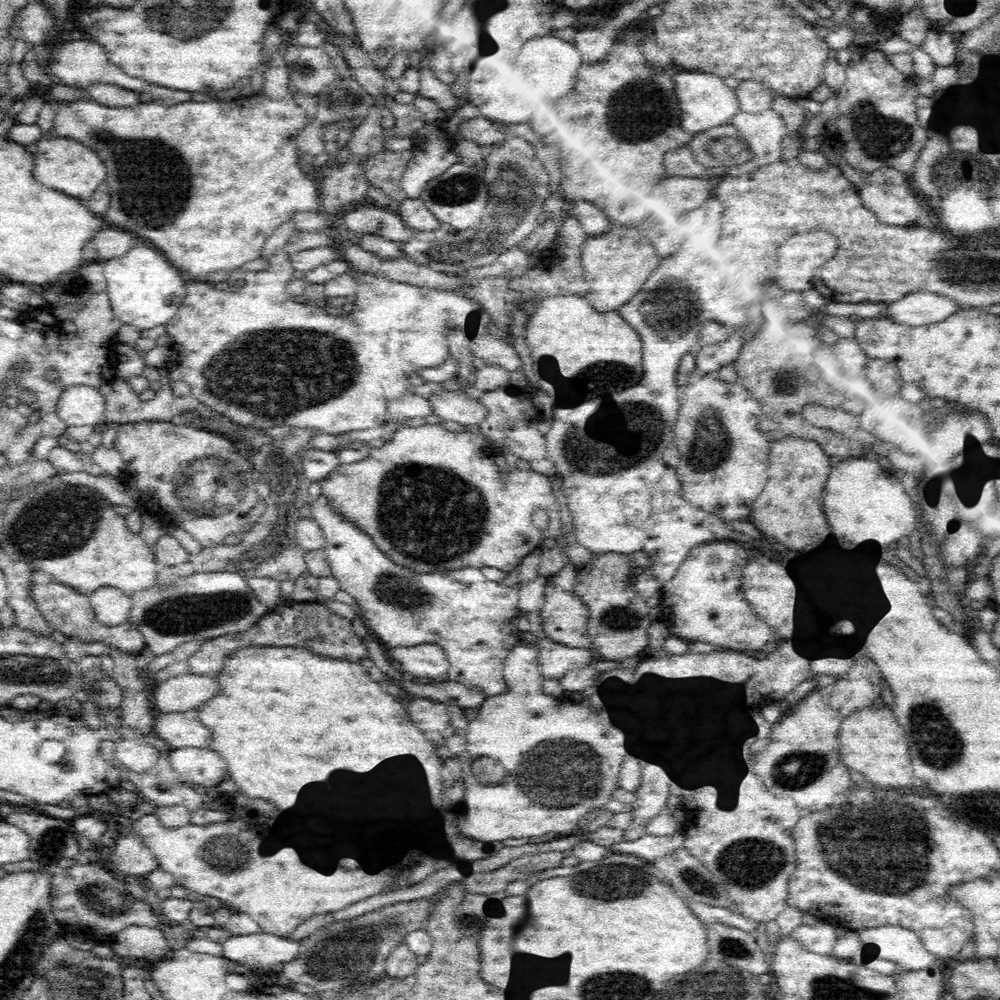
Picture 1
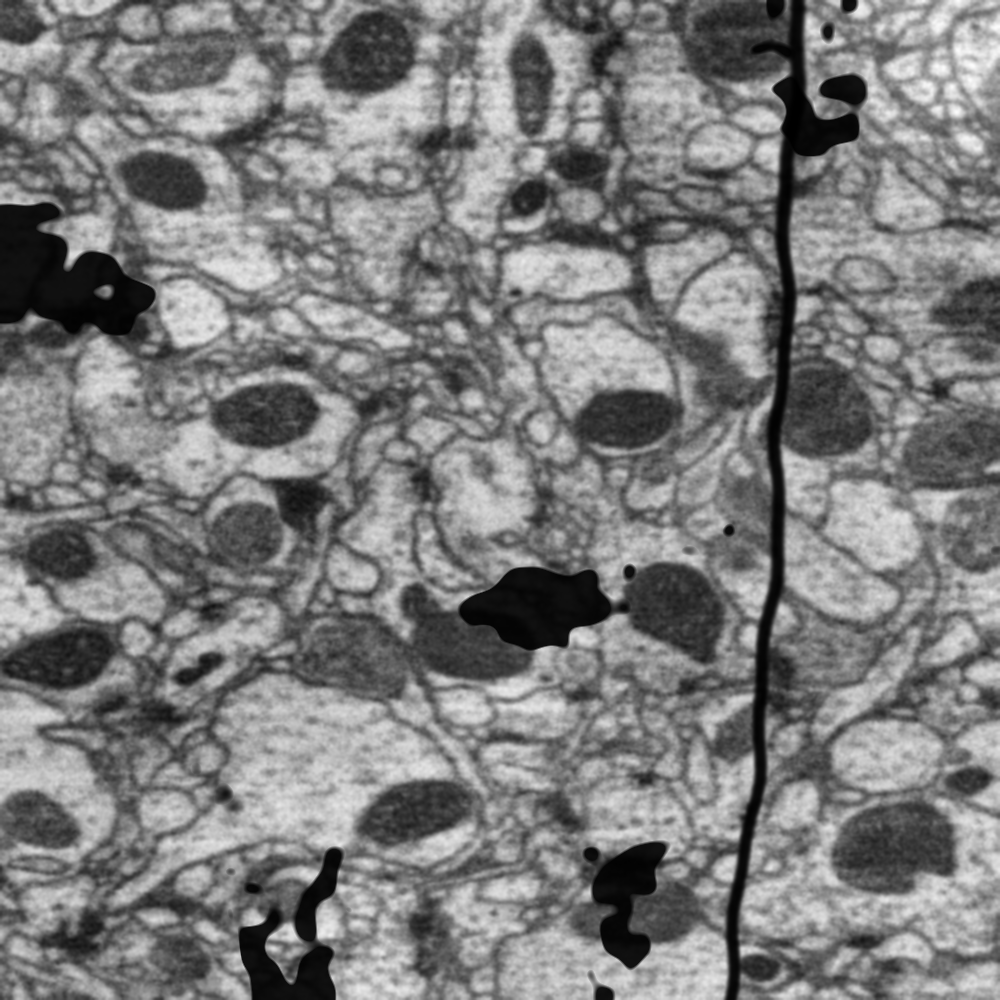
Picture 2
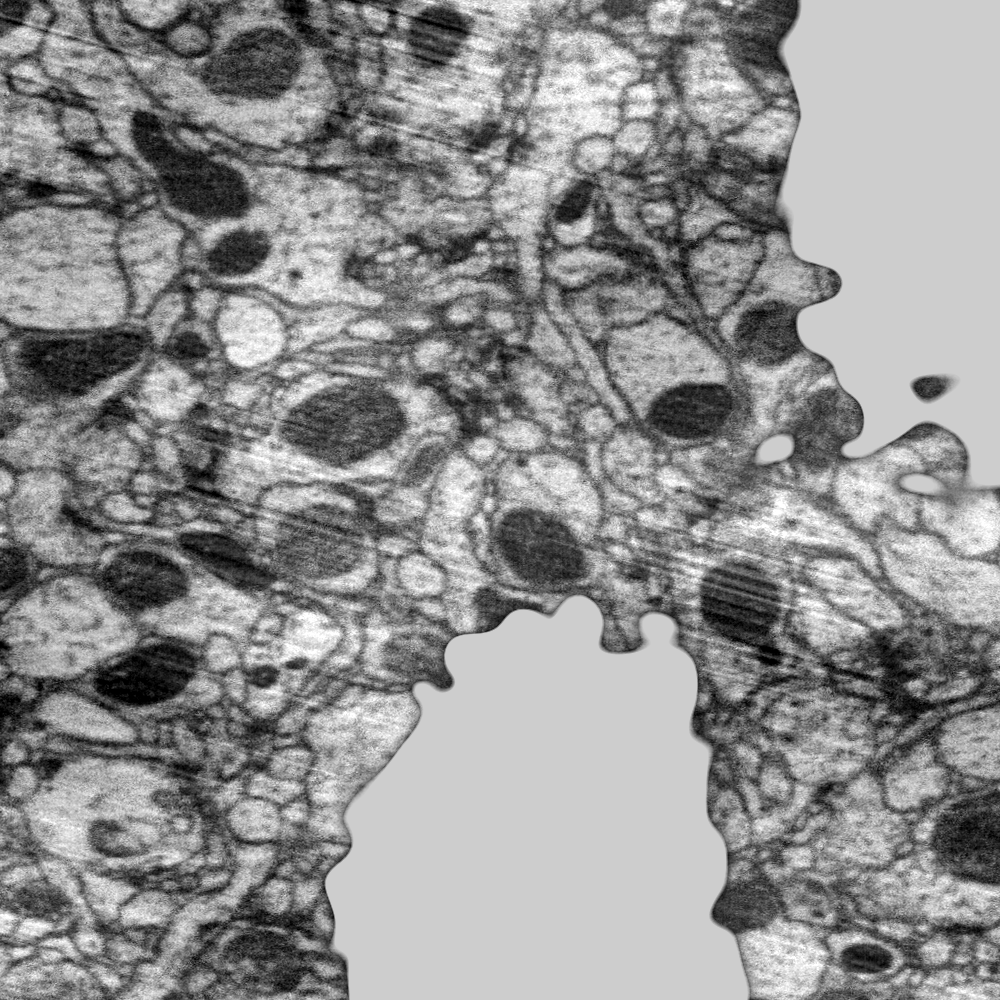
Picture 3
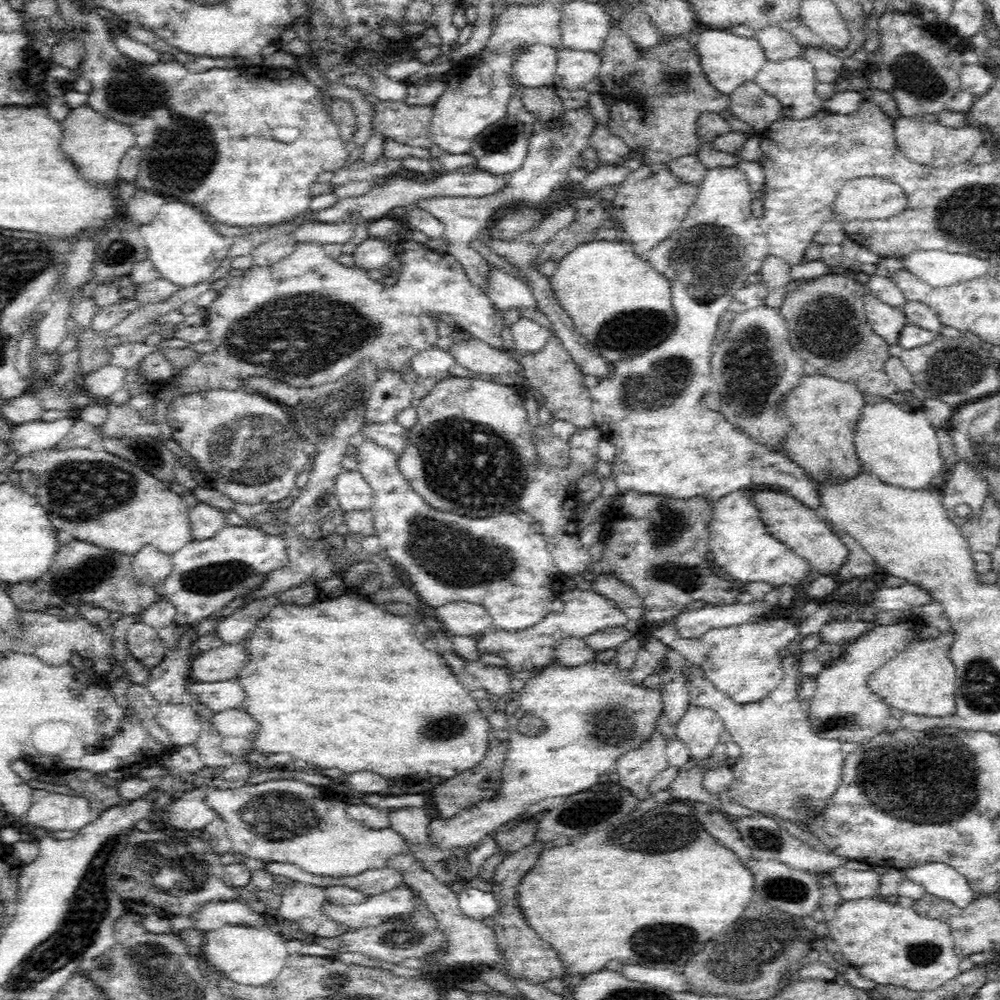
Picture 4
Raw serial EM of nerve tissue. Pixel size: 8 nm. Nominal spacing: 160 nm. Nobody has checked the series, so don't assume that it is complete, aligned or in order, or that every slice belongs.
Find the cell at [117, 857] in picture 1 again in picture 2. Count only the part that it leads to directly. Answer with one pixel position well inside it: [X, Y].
[191, 883]

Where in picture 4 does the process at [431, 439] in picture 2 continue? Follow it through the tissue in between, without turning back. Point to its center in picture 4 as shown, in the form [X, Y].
[479, 358]

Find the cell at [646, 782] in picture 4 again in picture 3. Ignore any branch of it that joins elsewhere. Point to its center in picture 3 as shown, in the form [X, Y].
[728, 831]

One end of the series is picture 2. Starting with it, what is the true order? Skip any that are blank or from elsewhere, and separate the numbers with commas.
2, 3, 4, 1

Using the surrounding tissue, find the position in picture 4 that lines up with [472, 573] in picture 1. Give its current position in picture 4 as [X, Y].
[516, 530]

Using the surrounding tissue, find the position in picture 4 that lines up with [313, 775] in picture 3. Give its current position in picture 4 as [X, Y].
[234, 681]

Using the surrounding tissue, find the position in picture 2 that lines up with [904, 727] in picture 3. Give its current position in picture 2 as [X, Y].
[807, 741]

